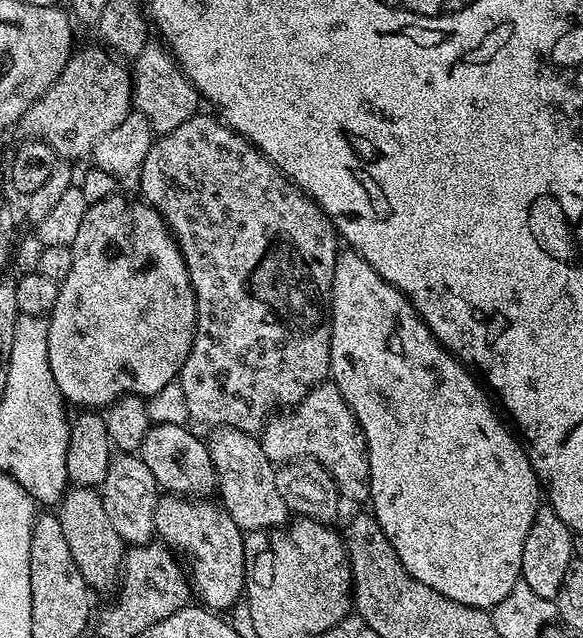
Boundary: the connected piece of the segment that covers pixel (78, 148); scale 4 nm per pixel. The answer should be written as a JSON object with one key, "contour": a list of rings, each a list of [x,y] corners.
{"contour":[[[103,47],[100,48],[86,48],[71,55],[64,72],[53,86],[21,117],[16,127],[21,137],[46,142],[57,157],[74,162],[76,158],[89,157],[94,151],[94,145],[124,122],[133,109],[133,77],[127,67],[125,69],[120,64],[113,64],[108,58],[109,53]]]}

